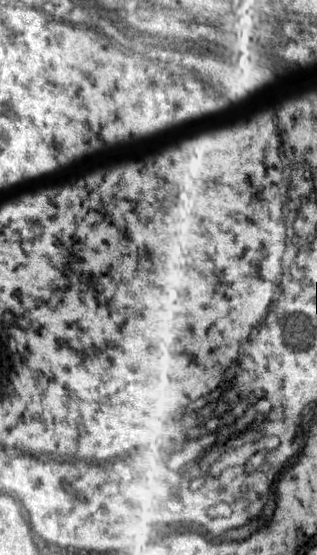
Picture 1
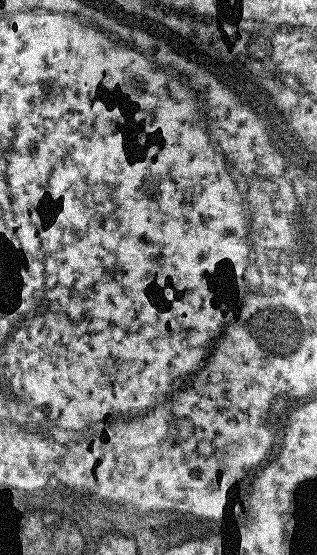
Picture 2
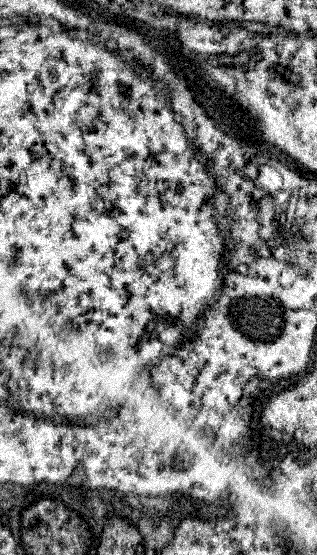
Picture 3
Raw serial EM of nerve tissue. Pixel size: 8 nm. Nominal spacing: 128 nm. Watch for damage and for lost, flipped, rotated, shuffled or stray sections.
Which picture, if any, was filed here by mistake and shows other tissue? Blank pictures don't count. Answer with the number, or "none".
none

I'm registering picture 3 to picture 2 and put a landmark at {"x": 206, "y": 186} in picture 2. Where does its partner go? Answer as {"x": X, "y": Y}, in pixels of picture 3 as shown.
{"x": 199, "y": 180}

